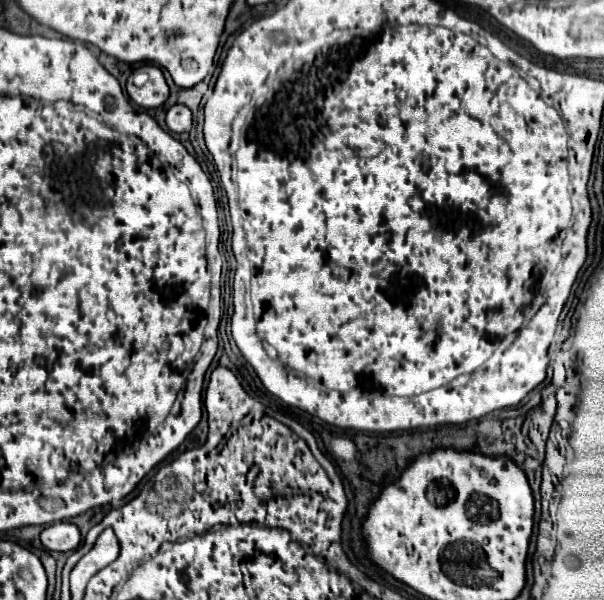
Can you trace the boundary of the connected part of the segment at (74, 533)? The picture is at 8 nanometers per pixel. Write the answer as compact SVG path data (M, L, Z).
M56 522L42 530L40 540L49 551L73 551L80 544L80 530L72 522Z

